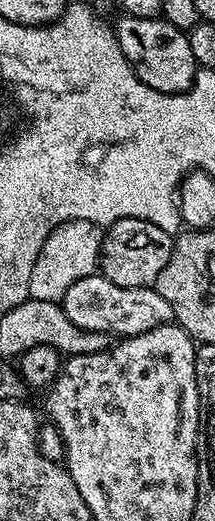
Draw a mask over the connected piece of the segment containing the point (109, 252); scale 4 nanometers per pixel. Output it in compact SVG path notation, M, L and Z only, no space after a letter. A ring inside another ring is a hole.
M121 217L115 220L105 232L101 242L101 272L105 277L114 281L117 287L151 288L167 265L164 255L172 252L173 236L167 228L158 226L153 221L141 218ZM134 275L130 281L128 277Z

